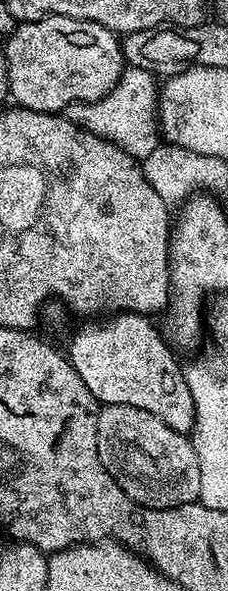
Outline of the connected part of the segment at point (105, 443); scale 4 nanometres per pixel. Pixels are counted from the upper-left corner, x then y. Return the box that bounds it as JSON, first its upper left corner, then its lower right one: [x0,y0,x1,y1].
[98,406,200,510]

